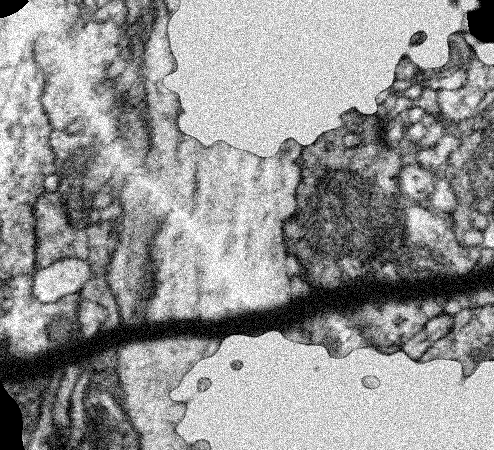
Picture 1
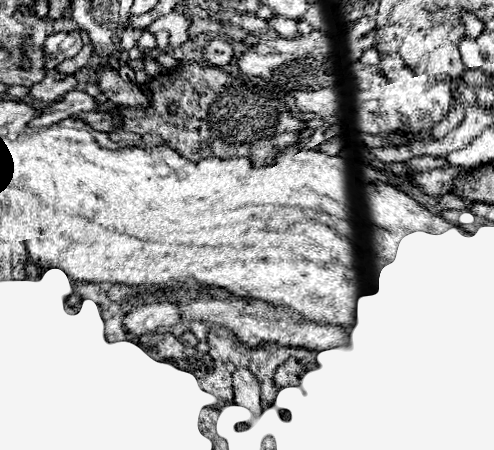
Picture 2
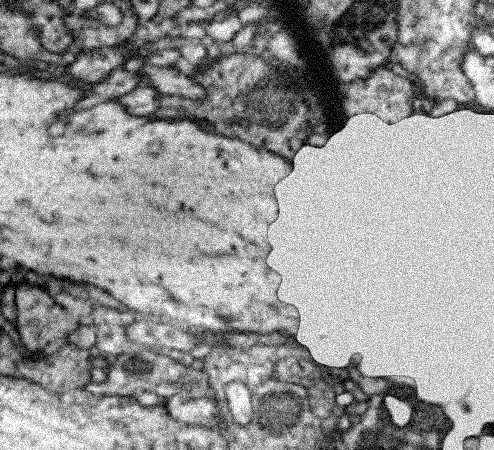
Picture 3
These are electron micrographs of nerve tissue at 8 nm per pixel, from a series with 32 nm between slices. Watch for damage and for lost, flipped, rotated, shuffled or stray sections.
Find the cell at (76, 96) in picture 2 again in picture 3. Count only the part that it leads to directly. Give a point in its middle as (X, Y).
(120, 84)

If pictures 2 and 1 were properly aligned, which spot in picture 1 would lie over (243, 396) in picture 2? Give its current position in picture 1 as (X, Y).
(62, 274)

